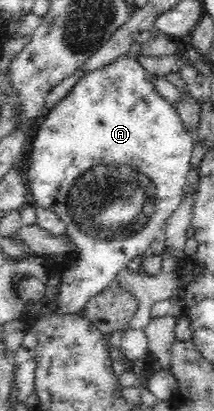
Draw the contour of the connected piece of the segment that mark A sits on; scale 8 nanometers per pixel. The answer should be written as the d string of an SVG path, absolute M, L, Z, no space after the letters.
M130 56L118 57L116 61L111 62L104 68L96 69L84 74L73 87L52 109L49 109L44 117L44 121L38 126L36 136L32 140L32 150L28 152L24 159L24 176L27 179L27 188L30 193L30 204L34 206L49 209L58 215L58 217L66 224L67 237L71 239L78 248L78 257L76 261L70 263L66 269L62 271L61 285L59 287L59 295L54 300L54 304L49 311L51 313L78 313L88 303L91 297L103 292L110 285L115 285L114 279L120 271L127 269L128 263L134 257L147 253L150 250L150 243L156 241L160 231L166 225L167 219L171 213L179 206L183 198L183 189L186 185L187 175L189 174L192 157L192 149L194 147L194 136L188 132L184 125L180 114L156 89L154 88L154 75L142 64L137 58Z

